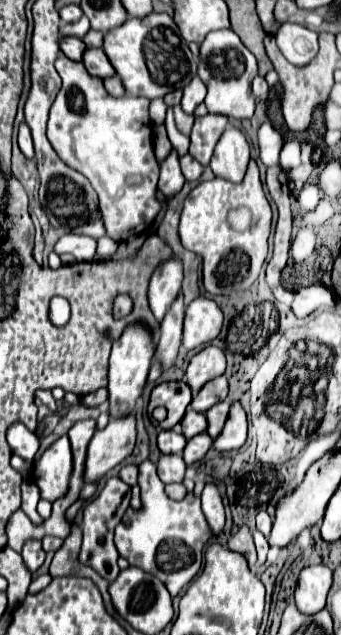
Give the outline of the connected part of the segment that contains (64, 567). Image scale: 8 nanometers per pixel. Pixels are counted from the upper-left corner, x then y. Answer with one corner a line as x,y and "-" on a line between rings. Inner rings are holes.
73,526
69,538
65,538
65,544
59,548
59,552
55,552
52,562
49,567
49,574
53,578
57,576
85,576
85,578
91,578
99,592
103,594
103,600
105,600
105,608
111,616
115,616
115,608
111,604
111,598
109,598
109,592
107,592
107,586
109,582
103,580
93,568
81,564
77,558
79,558
79,548
81,548
81,530
77,526

